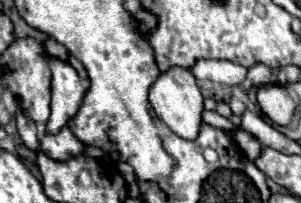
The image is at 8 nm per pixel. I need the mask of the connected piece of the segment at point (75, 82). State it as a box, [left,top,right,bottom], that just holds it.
[46,57,86,133]

